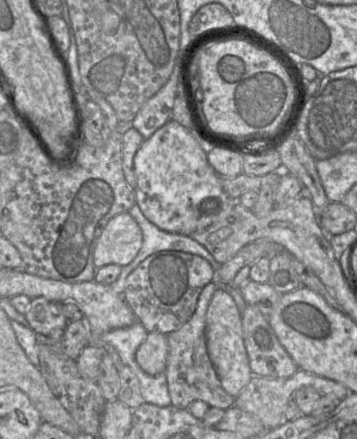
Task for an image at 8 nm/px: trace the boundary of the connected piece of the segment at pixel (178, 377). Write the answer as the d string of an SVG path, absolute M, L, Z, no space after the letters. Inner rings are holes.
M218 283L207 284L198 298L196 310L192 317L178 330L167 335L168 356L166 361L166 378L171 403L179 409L186 409L192 402L204 401L209 407L227 410L234 406L235 399L223 389L216 371L211 363L206 346L206 312Z

